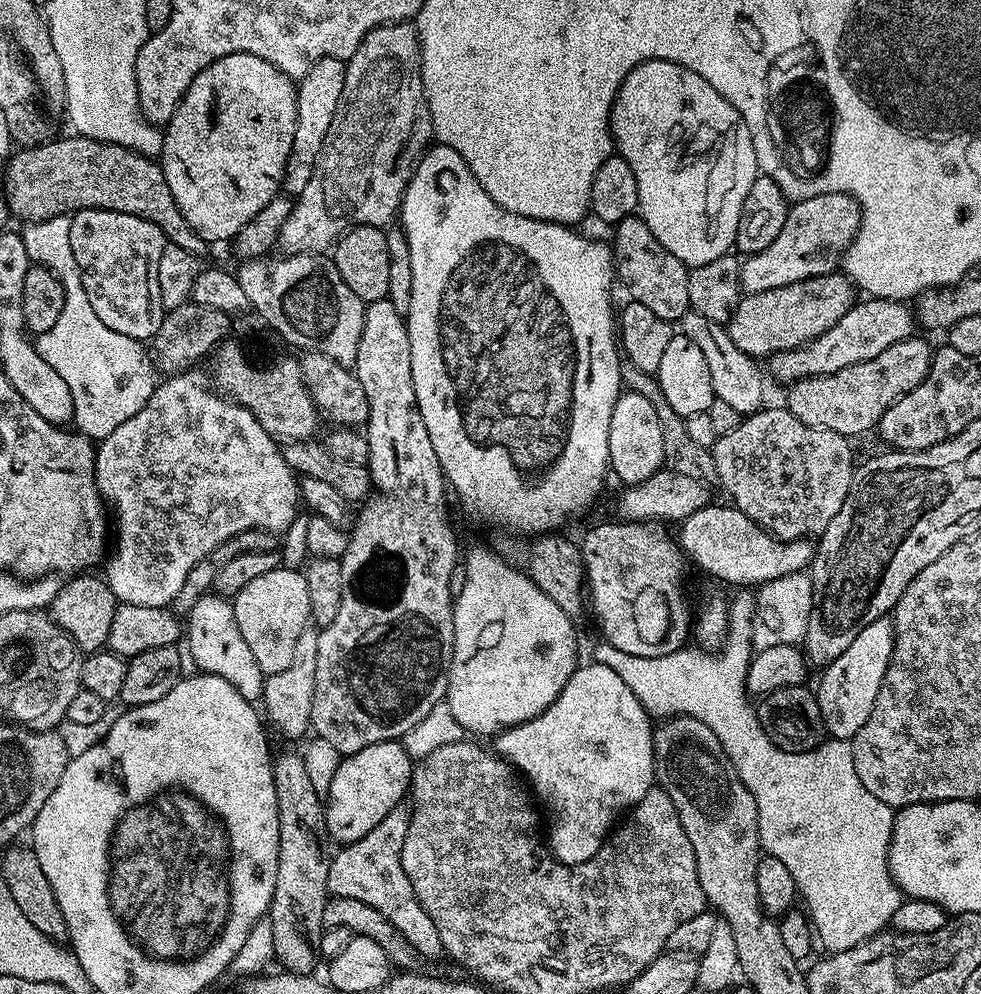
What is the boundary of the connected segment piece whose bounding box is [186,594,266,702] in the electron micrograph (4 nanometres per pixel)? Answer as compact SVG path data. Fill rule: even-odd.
M209 594L194 602L194 610L186 617L186 644L192 660L201 673L226 678L242 698L256 702L264 694L264 671L254 662L254 654L246 638L242 638L242 630L238 630L238 622L234 618L232 600L219 594Z

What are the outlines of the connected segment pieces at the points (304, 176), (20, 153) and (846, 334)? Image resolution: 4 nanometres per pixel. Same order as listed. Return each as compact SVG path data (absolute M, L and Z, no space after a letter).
M322 58L310 66L310 70L296 84L296 129L294 130L294 146L290 150L290 158L284 171L283 191L295 198L306 190L310 183L310 174L314 174L314 162L318 158L318 150L322 150L322 142L326 142L326 130L330 130L330 122L334 122L334 110L338 110L338 98L342 98L342 86L346 82L346 63L338 58Z
M79 134L67 135L68 136L62 137L61 140L50 141L51 139L49 139L47 142L41 142L35 146L25 147L23 150L13 151L12 155L8 157L7 164L3 165L2 172L4 172L4 188L2 188L2 194L8 203L8 212L11 213L15 219L17 216L17 218L20 219L20 222L45 220L46 218L54 218L55 216L67 216L74 212L81 212L87 208L118 210L118 214L134 214L138 218L146 218L150 222L154 222L154 226L158 226L158 230L162 230L162 234L167 243L182 246L182 250L190 250L198 257L203 257L205 255L205 240L201 238L190 225L188 225L186 218L182 218L182 210L178 210L178 202L174 202L174 194L170 194L170 185L166 183L166 174L160 169L159 163L157 163L153 157L143 156L141 152L135 152L126 146L118 146L117 144L111 144L110 142L98 142L94 138L86 138Z
M861 299L853 304L852 309L837 324L830 326L826 334L814 338L802 348L778 352L771 357L772 376L781 380L784 386L791 386L794 381L807 376L834 374L846 366L878 358L878 354L894 346L894 342L913 339L912 324L914 328L914 312L907 303L899 300Z

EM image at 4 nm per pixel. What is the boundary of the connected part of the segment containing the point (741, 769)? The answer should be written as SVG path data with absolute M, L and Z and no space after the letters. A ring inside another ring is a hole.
M748 590L737 592L740 593L734 598L731 597L728 605L728 633L724 639L724 644L715 654L709 654L696 646L685 646L676 652L662 654L658 658L638 658L638 654L622 654L622 650L614 650L614 646L600 642L597 643L594 660L595 663L602 666L610 666L610 670L614 670L614 674L618 674L618 678L622 678L622 682L626 682L626 686L630 686L630 690L634 690L634 698L638 698L638 702L642 702L642 706L647 710L649 717L689 716L690 718L698 718L698 722L704 722L714 732L714 738L718 738L718 742L722 742L722 750L730 758L734 770L738 770L738 778L742 778L746 790L750 790L750 794L754 794L754 806L758 806L758 834L760 835L761 849L767 855L778 858L778 862L783 862L786 865L786 870L790 870L799 895L802 897L802 904L804 900L805 906L803 905L803 907L810 917L810 923L814 929L814 936L819 947L821 944L825 948L823 951L828 954L850 950L861 944L863 940L871 940L873 936L885 931L891 925L894 910L898 910L902 899L900 887L896 885L888 869L888 847L892 841L892 827L896 821L894 810L886 802L878 802L878 798L874 798L874 794L870 794L870 790L866 790L866 786L862 786L862 781L858 778L858 770L854 770L854 754L849 741L828 738L825 739L824 743L817 746L813 752L787 752L774 742L770 742L770 738L766 738L766 730L762 730L762 726L758 722L756 709L750 703L748 689L746 688L746 670L754 655L751 640L751 620L755 614L756 597Z

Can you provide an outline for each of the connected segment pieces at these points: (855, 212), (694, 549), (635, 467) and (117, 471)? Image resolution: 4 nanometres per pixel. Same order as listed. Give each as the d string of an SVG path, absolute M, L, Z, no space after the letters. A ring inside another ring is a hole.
M817 192L814 198L797 200L789 207L782 230L752 257L740 265L740 287L745 293L765 292L778 286L790 286L790 282L802 282L806 278L828 276L841 267L844 251L852 245L852 239L860 229L860 206L853 196L841 192Z
M709 502L706 506L702 506L702 510L694 510L694 514L690 514L690 518L679 521L678 528L680 528L680 536L678 535L678 543L680 545L681 552L684 553L685 557L689 561L692 560L701 568L704 572L709 572L712 576L721 576L728 584L740 584L736 586L752 586L748 584L754 584L753 586L761 586L772 579L783 578L786 575L794 574L795 572L804 572L805 569L811 565L812 558L814 555L814 544L811 539L806 540L778 540L775 536L772 536L768 533L765 528L759 528L757 524L753 522L746 514L742 514L742 510L738 510L734 506L727 506L728 508L723 508L722 505L716 504L716 502Z
M621 391L614 402L614 414L610 414L610 434L607 437L610 472L621 480L621 485L646 482L650 474L665 467L664 428L650 398L642 398L642 394L637 392Z
M185 370L178 376L170 376L163 382L157 383L146 406L142 406L142 410L138 410L134 418L126 418L126 422L122 422L122 426L118 426L118 430L114 430L106 439L99 441L96 450L96 489L105 501L113 500L116 503L116 549L113 552L111 549L107 557L106 579L120 604L159 608L171 605L178 590L182 590L182 582L186 582L190 570L194 570L194 566L198 566L198 562L202 562L206 554L210 554L210 550L234 538L234 534L242 534L251 528L283 534L294 522L302 504L297 473L293 472L292 467L286 462L281 445L273 440L270 434L266 434L266 430L262 430L262 422L258 422L258 418L254 418L250 410L246 410L240 404L232 403L231 400L213 391L211 387L208 389L204 385L203 374L194 371L196 370Z

